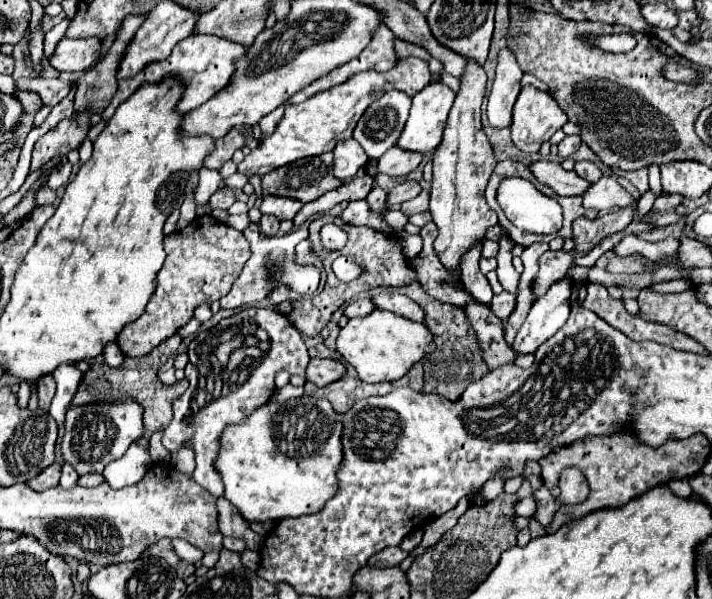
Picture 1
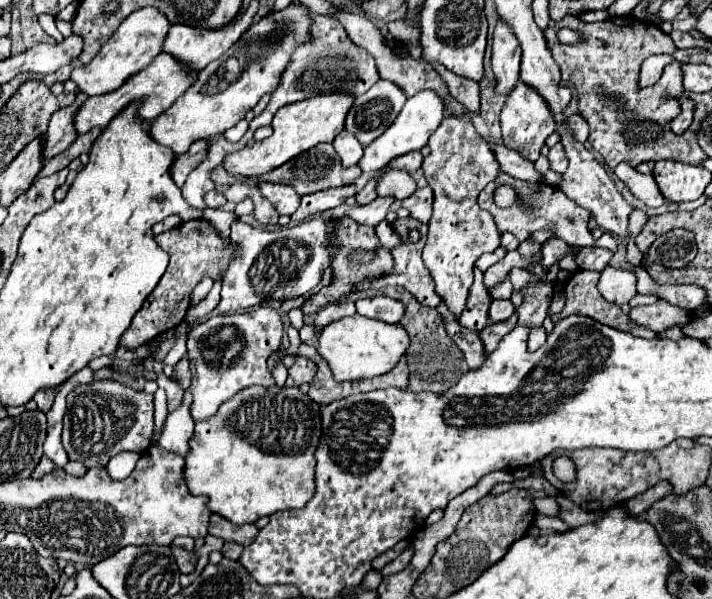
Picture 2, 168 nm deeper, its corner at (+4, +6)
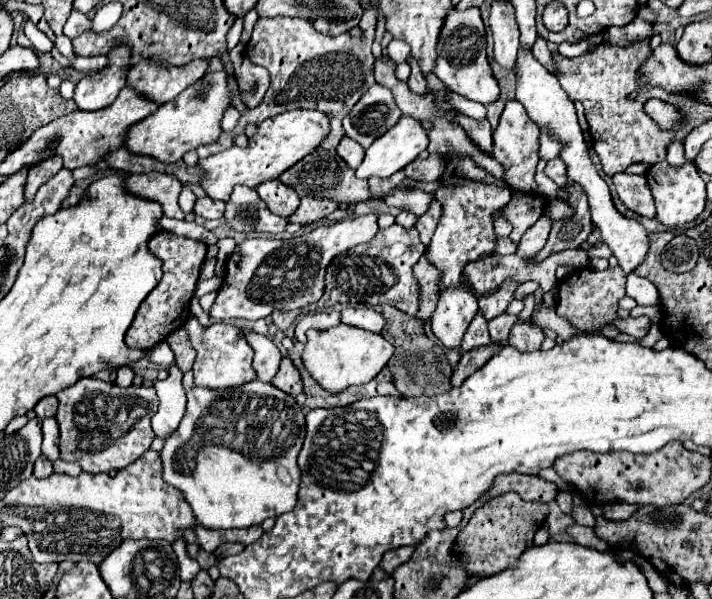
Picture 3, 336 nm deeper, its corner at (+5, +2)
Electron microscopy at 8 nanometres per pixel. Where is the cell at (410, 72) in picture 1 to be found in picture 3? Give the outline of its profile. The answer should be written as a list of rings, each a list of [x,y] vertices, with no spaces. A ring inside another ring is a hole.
[[[296,109],[270,117],[258,125],[258,133],[250,137],[250,145],[246,149],[230,147],[228,151],[220,151],[198,163],[208,173],[202,181],[202,187],[212,199],[228,201],[234,185],[258,187],[268,179],[278,179],[280,173],[284,173],[302,157],[320,147],[320,143],[328,137],[328,133],[330,133],[330,117],[316,109]]]

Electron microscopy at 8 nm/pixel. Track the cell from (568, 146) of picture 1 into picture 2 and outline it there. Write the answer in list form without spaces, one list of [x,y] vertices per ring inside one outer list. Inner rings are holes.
[[[557,143],[549,151],[549,167],[551,167],[551,171],[557,171],[557,173],[563,173],[567,169],[567,157],[565,157],[565,151],[563,151],[561,143]]]

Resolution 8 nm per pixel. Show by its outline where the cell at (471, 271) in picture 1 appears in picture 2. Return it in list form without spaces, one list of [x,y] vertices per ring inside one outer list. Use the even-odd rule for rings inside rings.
[[[475,269],[475,281],[469,291],[469,299],[467,299],[467,305],[465,305],[465,311],[459,319],[459,323],[465,329],[481,331],[489,323],[489,317],[487,317],[489,303],[491,303],[491,297],[483,285],[483,273],[479,269]]]

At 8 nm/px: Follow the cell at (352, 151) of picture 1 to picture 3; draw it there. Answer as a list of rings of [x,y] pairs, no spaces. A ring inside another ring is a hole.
[[[344,137],[340,141],[340,145],[336,147],[336,153],[348,163],[350,169],[356,169],[364,159],[364,149],[356,141],[352,141],[350,137]]]

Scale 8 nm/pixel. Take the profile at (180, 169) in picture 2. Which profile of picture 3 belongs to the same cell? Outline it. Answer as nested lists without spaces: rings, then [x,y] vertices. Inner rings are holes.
[[[158,171],[136,173],[126,179],[126,189],[134,195],[142,195],[144,199],[160,201],[166,217],[184,219],[184,213],[178,205],[178,195],[180,195],[182,185],[176,175],[158,173]]]

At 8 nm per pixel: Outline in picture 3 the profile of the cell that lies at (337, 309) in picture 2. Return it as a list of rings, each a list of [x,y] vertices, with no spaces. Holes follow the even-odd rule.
[[[332,309],[332,311],[318,311],[318,313],[308,313],[294,329],[294,335],[298,341],[306,341],[306,331],[308,329],[330,329],[330,327],[336,327],[340,325],[340,311]]]

